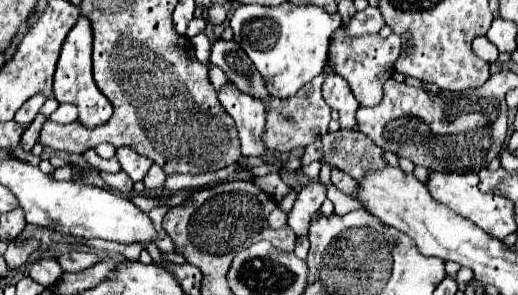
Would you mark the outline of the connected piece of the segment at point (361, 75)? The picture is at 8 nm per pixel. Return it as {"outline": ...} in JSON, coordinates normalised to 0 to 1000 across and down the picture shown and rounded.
{"outline":[[[654,92],[643,112],[639,159],[635,159],[635,200],[643,220],[643,241],[654,247],[678,295],[685,336],[705,363],[724,363],[739,336],[739,281],[759,254],[763,200],[770,193],[774,139],[763,119],[751,119],[747,132],[736,132],[732,119],[708,119],[674,132],[662,112],[662,92]]]}

